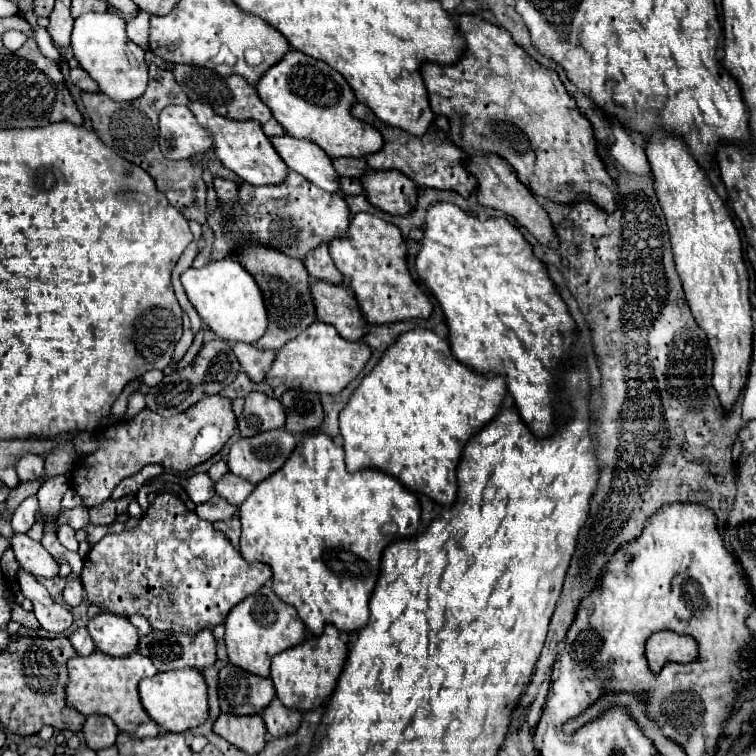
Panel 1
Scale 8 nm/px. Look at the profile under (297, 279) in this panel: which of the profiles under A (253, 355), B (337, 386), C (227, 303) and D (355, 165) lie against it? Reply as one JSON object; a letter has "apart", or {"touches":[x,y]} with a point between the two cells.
{"A":{"touches":[264,349]},"B":{"touches":[297,335]},"C":{"touches":[261,293]},"D":"apart"}

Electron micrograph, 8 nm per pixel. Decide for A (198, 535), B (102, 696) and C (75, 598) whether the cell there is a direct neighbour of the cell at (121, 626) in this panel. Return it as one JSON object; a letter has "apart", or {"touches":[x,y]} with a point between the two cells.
{"A":{"touches":[114,613]},"B":{"touches":[115,656]},"C":"apart"}

